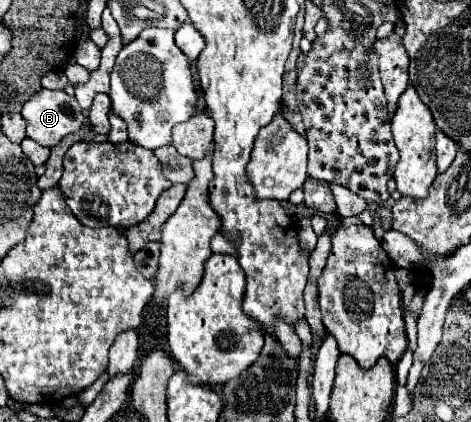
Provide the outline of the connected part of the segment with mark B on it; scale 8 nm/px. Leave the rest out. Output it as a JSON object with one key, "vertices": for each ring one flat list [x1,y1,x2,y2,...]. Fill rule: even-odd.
{"vertices":[[45,88,35,92,23,104,21,116,27,120,27,136,45,148,53,148,57,142,61,142,61,138,77,132,81,128,81,124,85,122,83,110,75,96,67,94,65,90,45,90]]}

